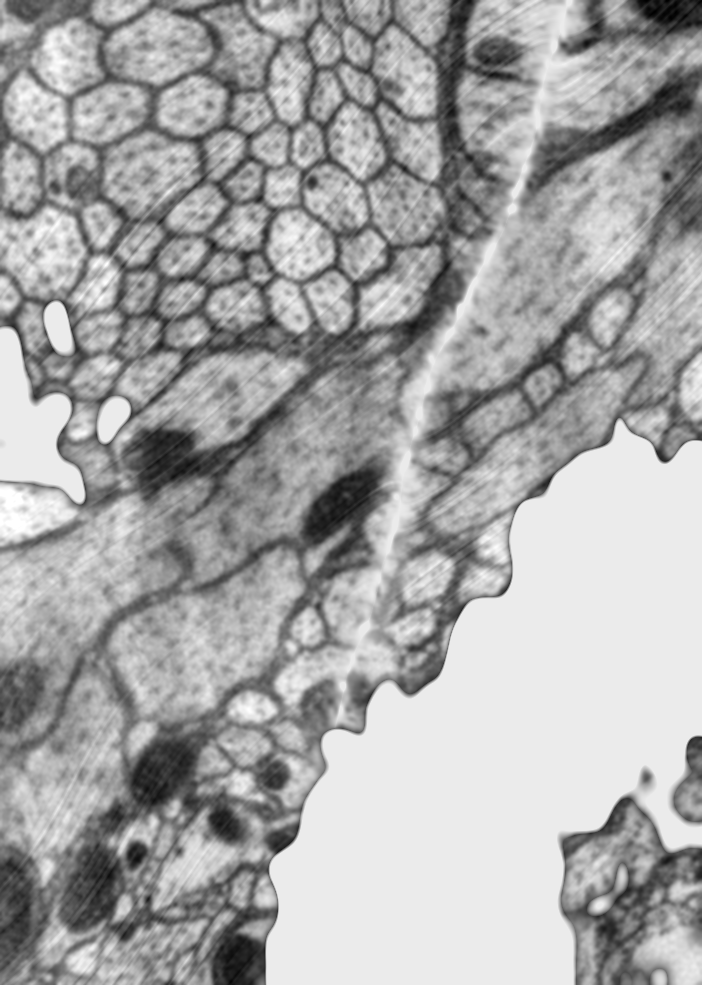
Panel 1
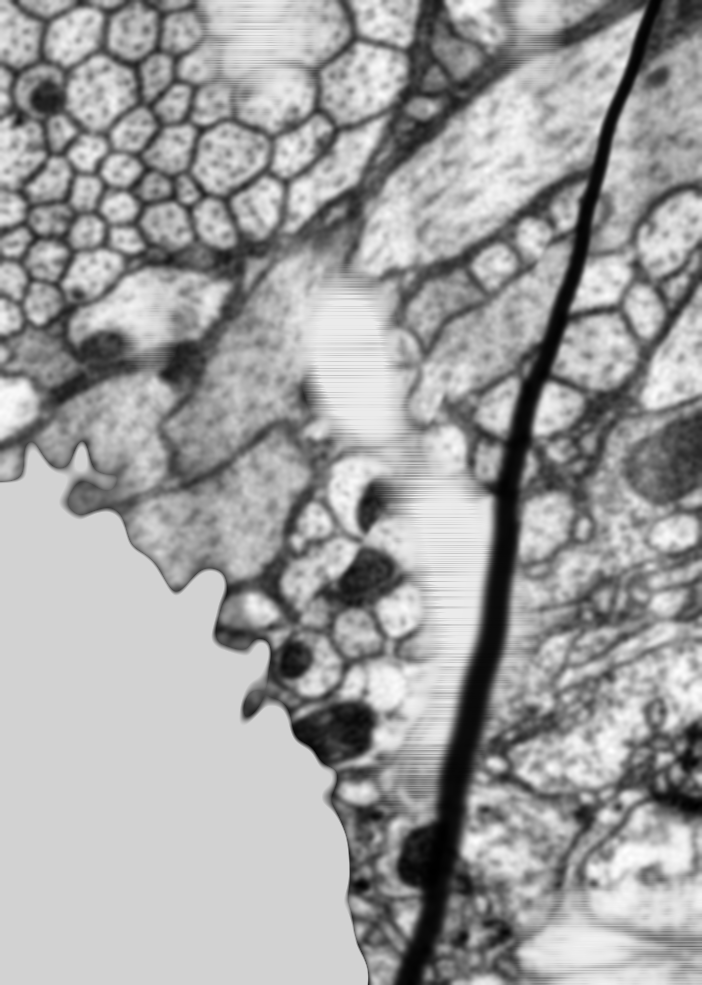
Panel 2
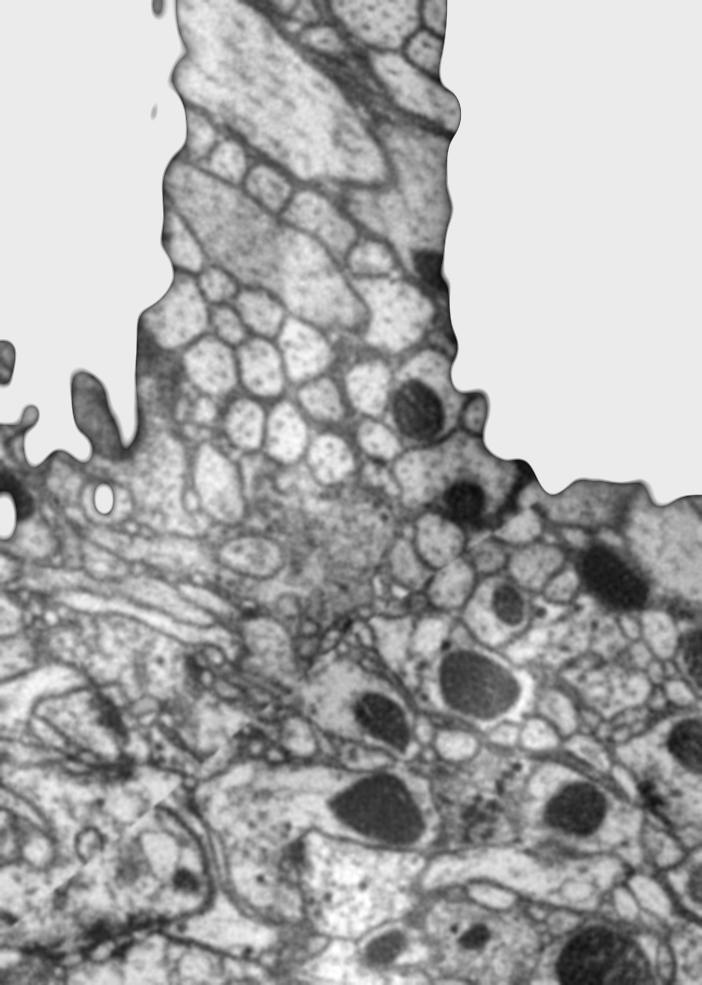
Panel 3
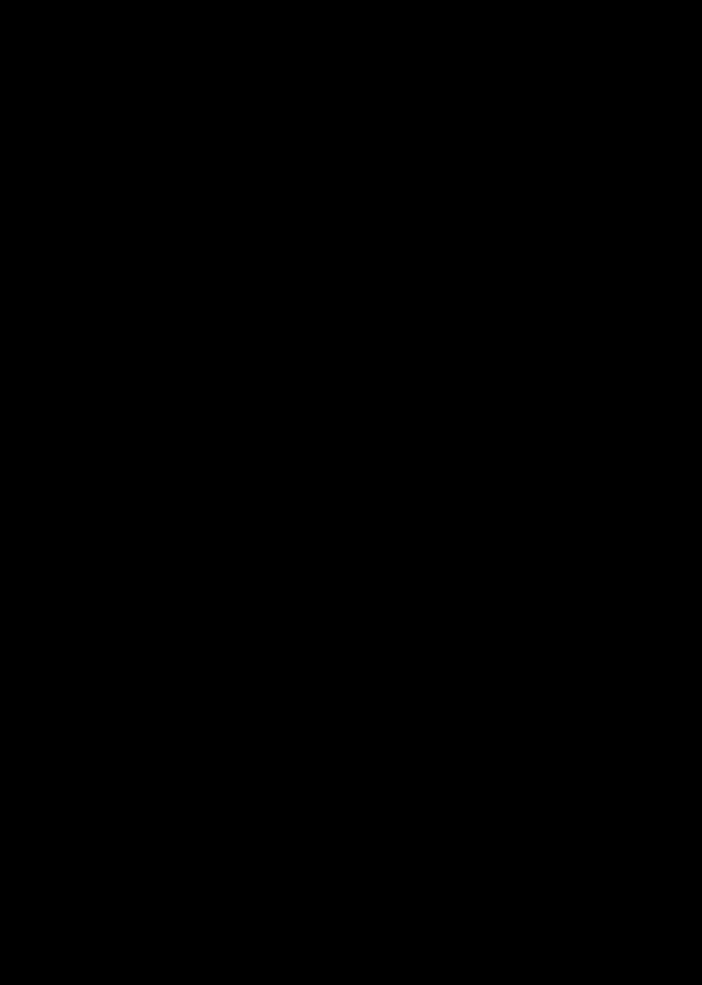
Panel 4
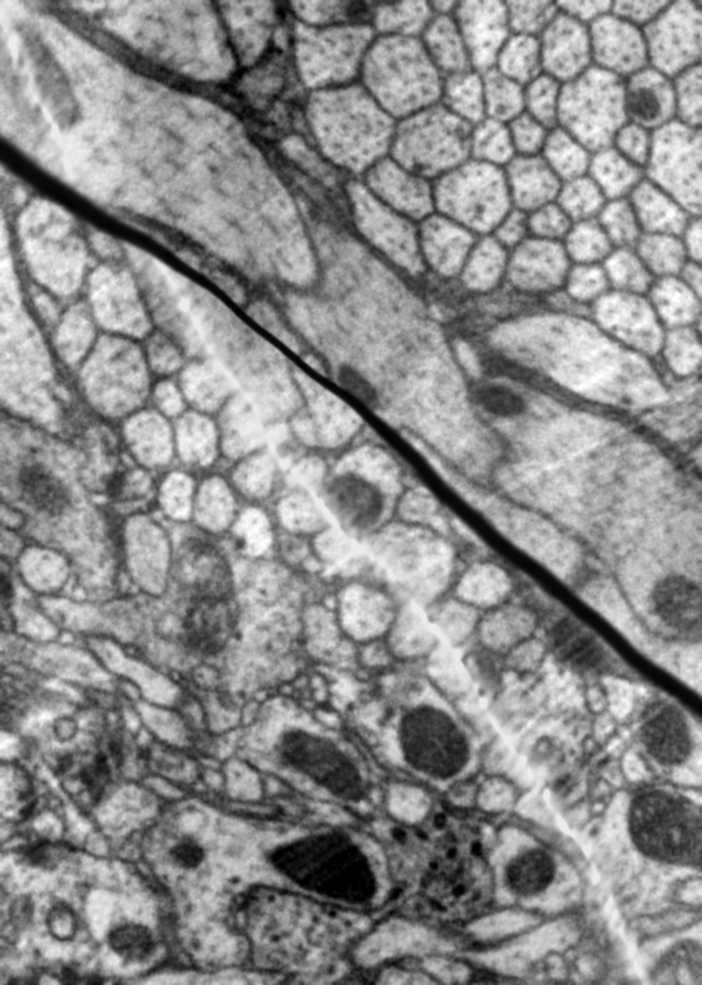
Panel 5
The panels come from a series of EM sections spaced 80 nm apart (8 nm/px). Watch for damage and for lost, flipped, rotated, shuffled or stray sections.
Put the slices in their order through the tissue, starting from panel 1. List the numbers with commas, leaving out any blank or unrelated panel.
1, 2, 3, 5

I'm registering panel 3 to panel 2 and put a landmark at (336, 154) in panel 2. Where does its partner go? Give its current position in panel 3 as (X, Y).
(405, 71)

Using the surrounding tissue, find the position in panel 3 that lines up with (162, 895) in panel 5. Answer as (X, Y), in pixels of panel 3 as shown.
(216, 843)

